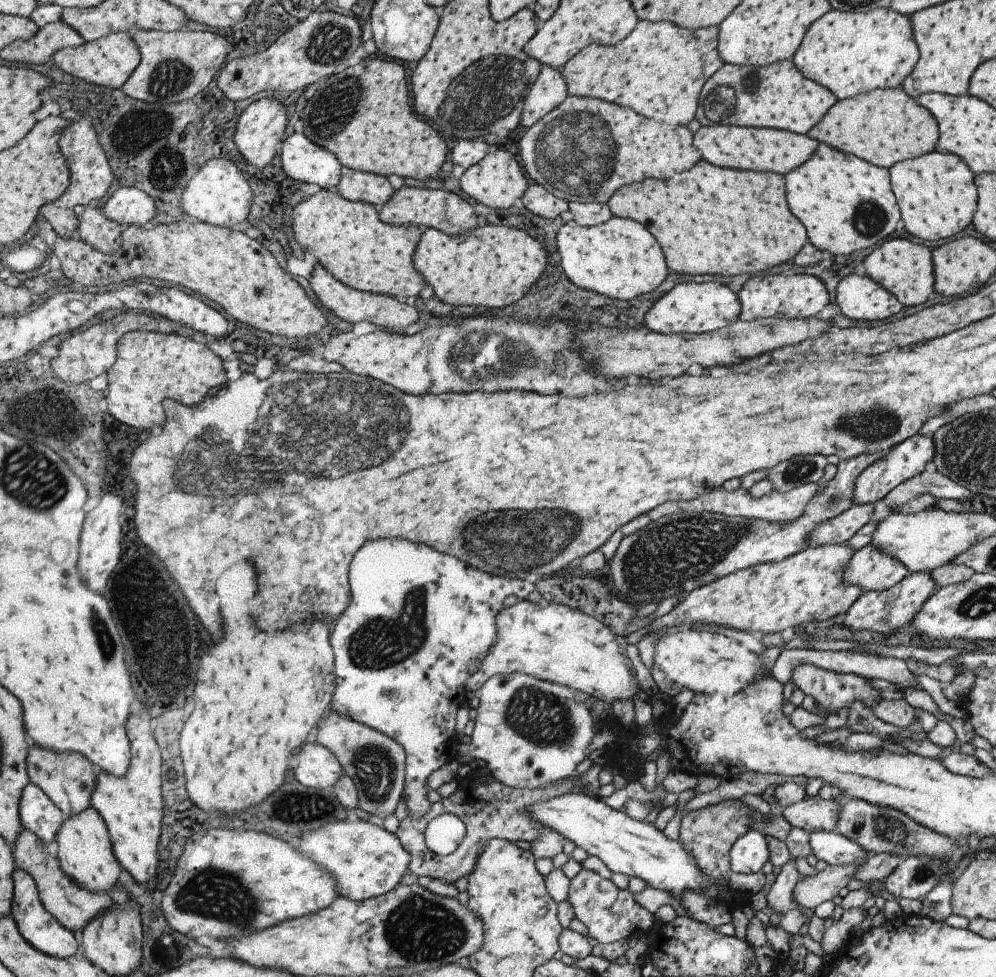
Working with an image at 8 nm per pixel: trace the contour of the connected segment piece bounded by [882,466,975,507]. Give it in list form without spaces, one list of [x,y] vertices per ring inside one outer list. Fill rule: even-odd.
[[[929,466],[922,474],[901,482],[882,501],[887,507],[893,506],[893,504],[901,506],[901,504],[905,504],[917,496],[923,496],[923,494],[929,494],[929,496],[941,500],[953,499],[963,505],[975,497],[975,493],[971,490],[962,488]]]

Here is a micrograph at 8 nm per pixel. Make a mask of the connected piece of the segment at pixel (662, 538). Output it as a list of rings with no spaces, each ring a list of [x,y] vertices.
[[[864,453],[840,460],[835,476],[829,482],[820,483],[819,492],[791,524],[767,524],[763,520],[747,520],[707,511],[684,511],[650,521],[644,528],[623,537],[608,562],[616,596],[637,606],[660,603],[671,596],[688,594],[733,572],[765,562],[781,561],[806,550],[805,536],[819,522],[831,520],[853,505],[851,492],[855,478],[887,453]]]

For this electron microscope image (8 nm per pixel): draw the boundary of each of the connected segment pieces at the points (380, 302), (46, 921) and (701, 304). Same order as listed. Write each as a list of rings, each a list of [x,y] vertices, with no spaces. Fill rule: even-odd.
[[[319,262],[314,266],[312,275],[309,278],[309,288],[313,290],[317,300],[329,311],[347,322],[373,323],[383,328],[383,330],[392,333],[403,333],[403,328],[407,328],[407,326],[411,326],[419,320],[419,312],[415,307],[399,302],[394,296],[362,291],[345,284]]]
[[[16,868],[14,878],[15,890],[12,915],[18,922],[18,927],[22,935],[26,937],[31,944],[34,944],[35,948],[51,956],[69,958],[77,954],[79,944],[77,944],[75,934],[73,934],[73,931],[68,929],[66,925],[61,924],[61,922],[43,906],[38,882],[35,881],[35,878],[31,876],[29,872],[21,870],[21,868]]]
[[[677,284],[659,297],[645,314],[643,325],[658,334],[700,334],[714,332],[727,324],[738,321],[739,302],[737,296],[721,284]]]

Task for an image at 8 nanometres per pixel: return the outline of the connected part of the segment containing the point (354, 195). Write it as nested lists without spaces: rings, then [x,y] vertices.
[[[347,167],[337,190],[350,201],[363,201],[384,207],[397,192],[389,178],[375,173],[366,173]]]

